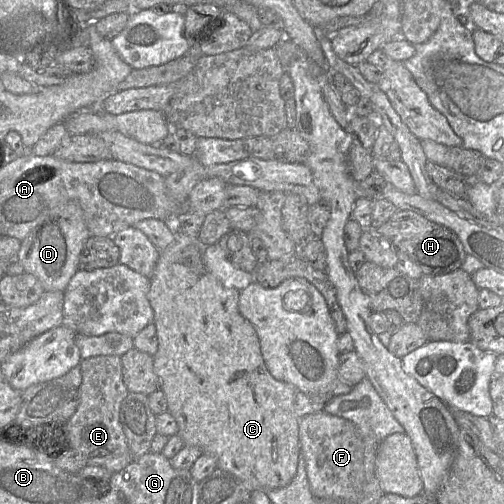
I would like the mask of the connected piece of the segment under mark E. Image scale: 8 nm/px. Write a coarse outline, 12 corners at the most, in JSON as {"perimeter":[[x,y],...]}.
{"perimeter":[[121,356],[82,359],[67,447],[112,474],[133,461]]}

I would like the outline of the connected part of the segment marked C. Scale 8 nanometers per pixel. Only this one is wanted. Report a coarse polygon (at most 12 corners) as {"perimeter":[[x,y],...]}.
{"perimeter":[[175,231],[148,300],[184,446],[252,492],[300,455],[240,291]]}

